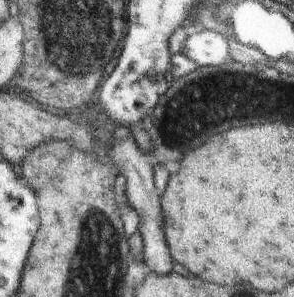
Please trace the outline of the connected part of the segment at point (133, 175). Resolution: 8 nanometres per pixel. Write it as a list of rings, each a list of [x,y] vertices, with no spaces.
[[[132,134],[125,140],[117,141],[117,146],[112,149],[110,155],[116,160],[116,165],[121,167],[122,173],[127,179],[126,196],[132,204],[132,208],[136,210],[140,216],[140,235],[143,241],[143,250],[145,266],[147,270],[153,272],[171,272],[173,264],[171,264],[171,256],[165,244],[165,235],[162,229],[164,216],[162,215],[162,208],[160,199],[154,188],[154,168],[149,162],[149,157],[144,155]]]

